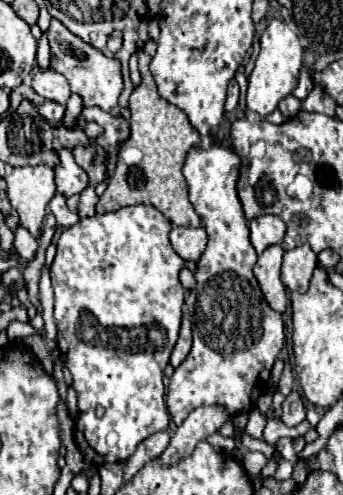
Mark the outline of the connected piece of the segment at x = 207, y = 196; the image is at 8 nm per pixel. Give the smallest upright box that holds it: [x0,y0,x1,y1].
[166,144,284,422]

